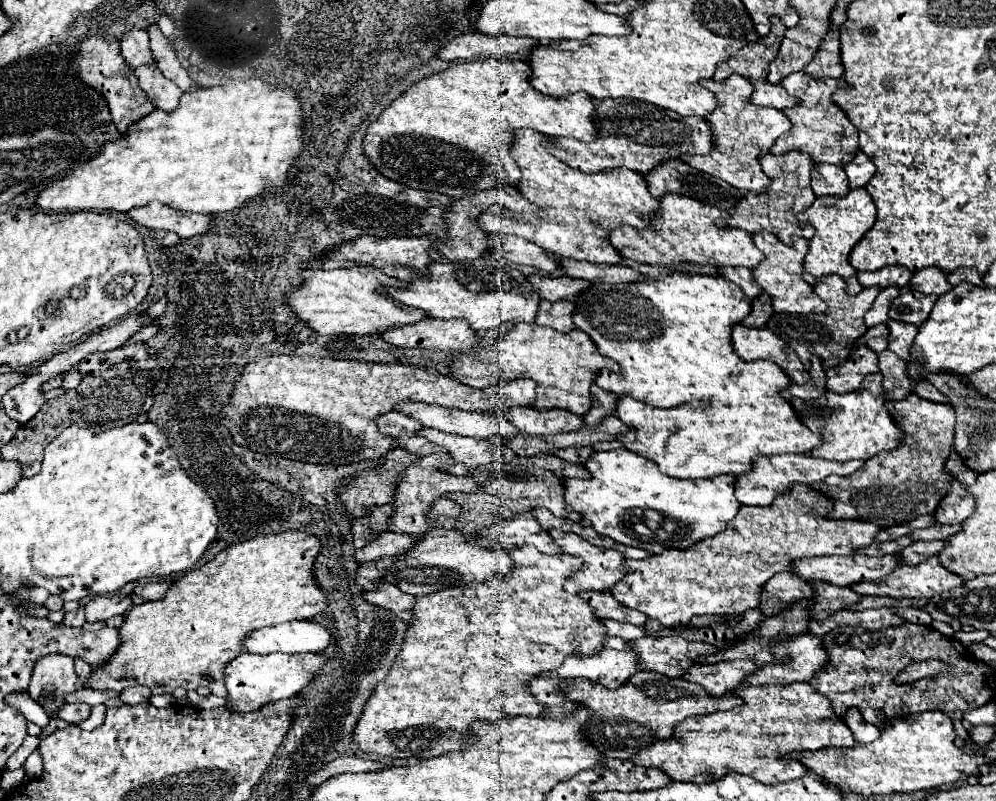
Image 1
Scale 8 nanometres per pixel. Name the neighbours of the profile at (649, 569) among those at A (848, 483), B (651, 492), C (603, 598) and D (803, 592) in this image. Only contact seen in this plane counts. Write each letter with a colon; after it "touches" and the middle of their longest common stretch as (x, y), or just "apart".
A: touches (841, 518)
B: touches (697, 540)
C: touches (627, 606)
D: touches (765, 582)

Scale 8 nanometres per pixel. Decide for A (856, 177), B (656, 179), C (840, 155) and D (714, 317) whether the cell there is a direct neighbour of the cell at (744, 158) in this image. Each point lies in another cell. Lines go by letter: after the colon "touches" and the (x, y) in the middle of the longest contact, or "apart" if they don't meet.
A: apart
B: touches (696, 169)
C: touches (783, 132)
D: apart

